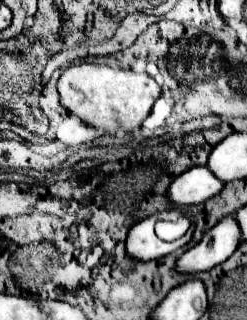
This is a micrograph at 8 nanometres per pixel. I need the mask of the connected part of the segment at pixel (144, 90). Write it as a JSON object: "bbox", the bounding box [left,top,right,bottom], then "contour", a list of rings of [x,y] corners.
{"bbox":[59,64,161,134],"contour":[[[77,64],[69,66],[59,82],[59,96],[61,96],[61,106],[77,116],[81,122],[101,128],[107,134],[117,134],[119,130],[131,132],[143,124],[143,120],[149,116],[153,102],[161,96],[159,84],[147,76],[147,74],[137,74],[131,70],[115,70],[105,64]]]}

